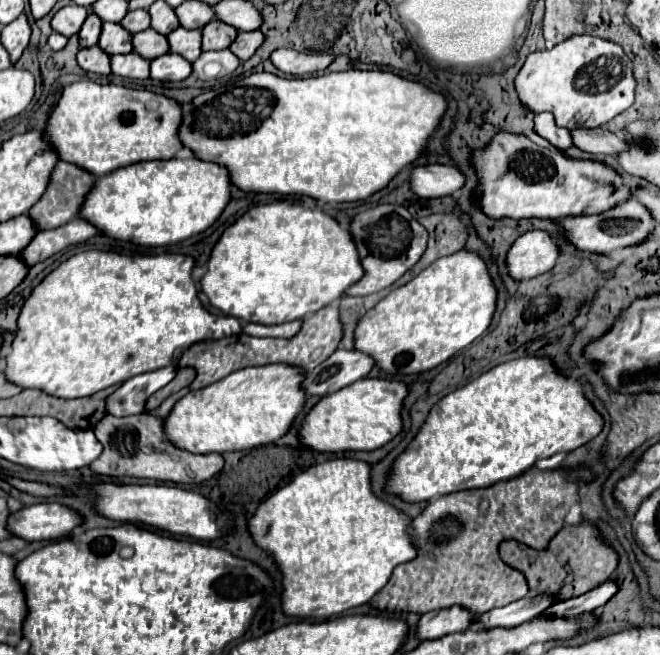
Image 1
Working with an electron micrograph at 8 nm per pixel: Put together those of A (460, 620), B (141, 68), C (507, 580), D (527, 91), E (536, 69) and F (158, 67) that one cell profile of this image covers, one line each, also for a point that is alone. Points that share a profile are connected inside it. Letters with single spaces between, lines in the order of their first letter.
A
B
C
D E
F

